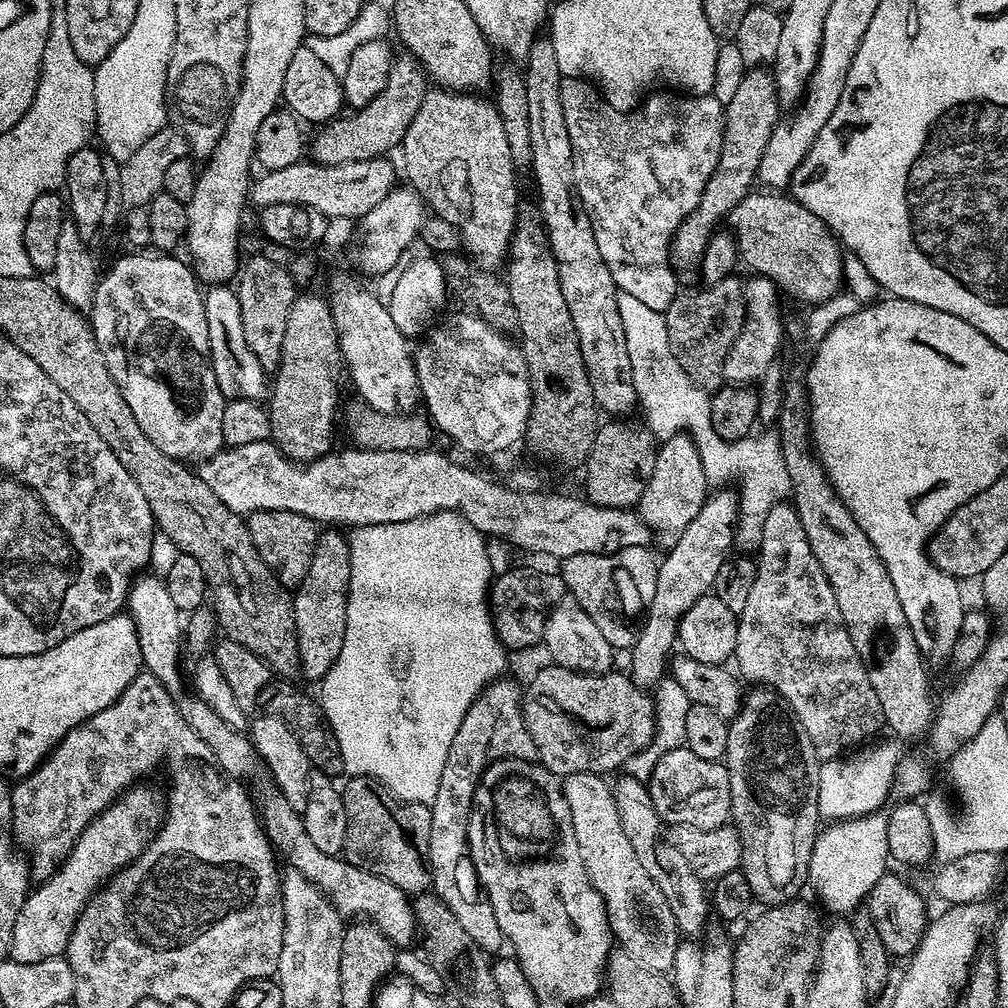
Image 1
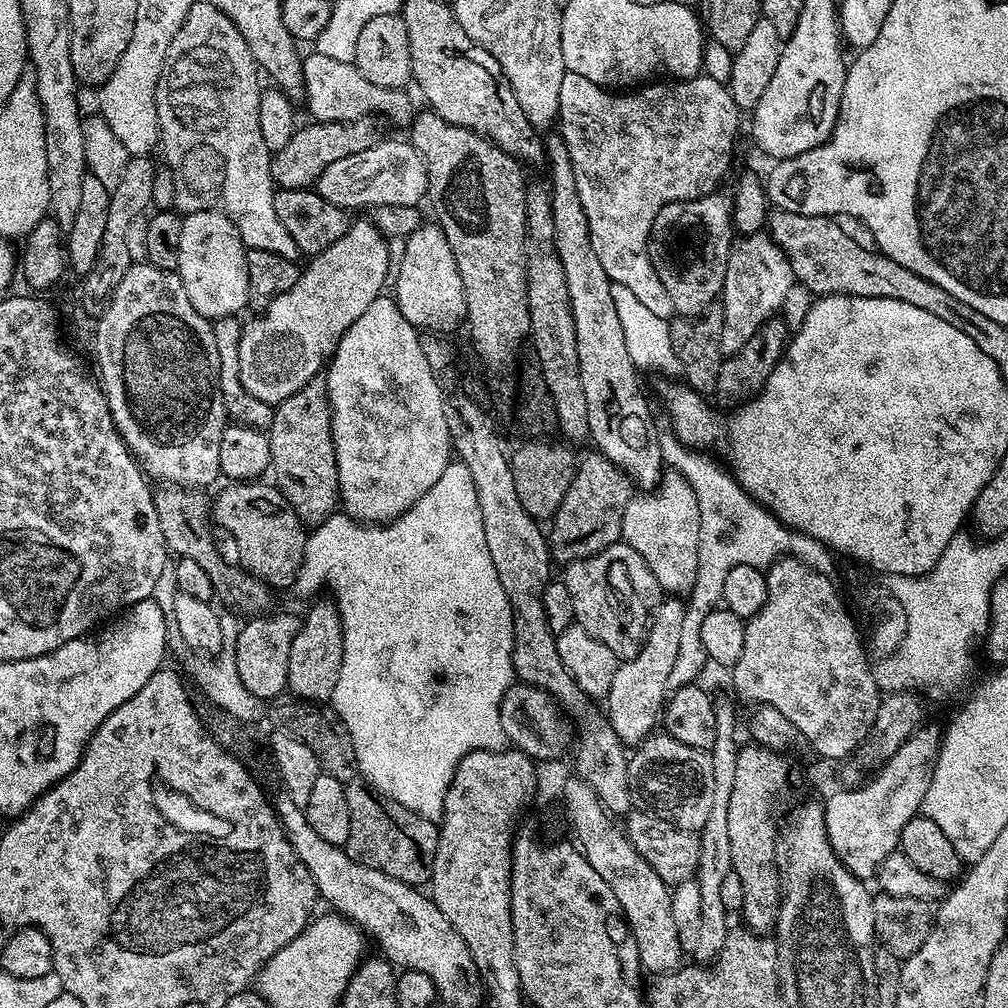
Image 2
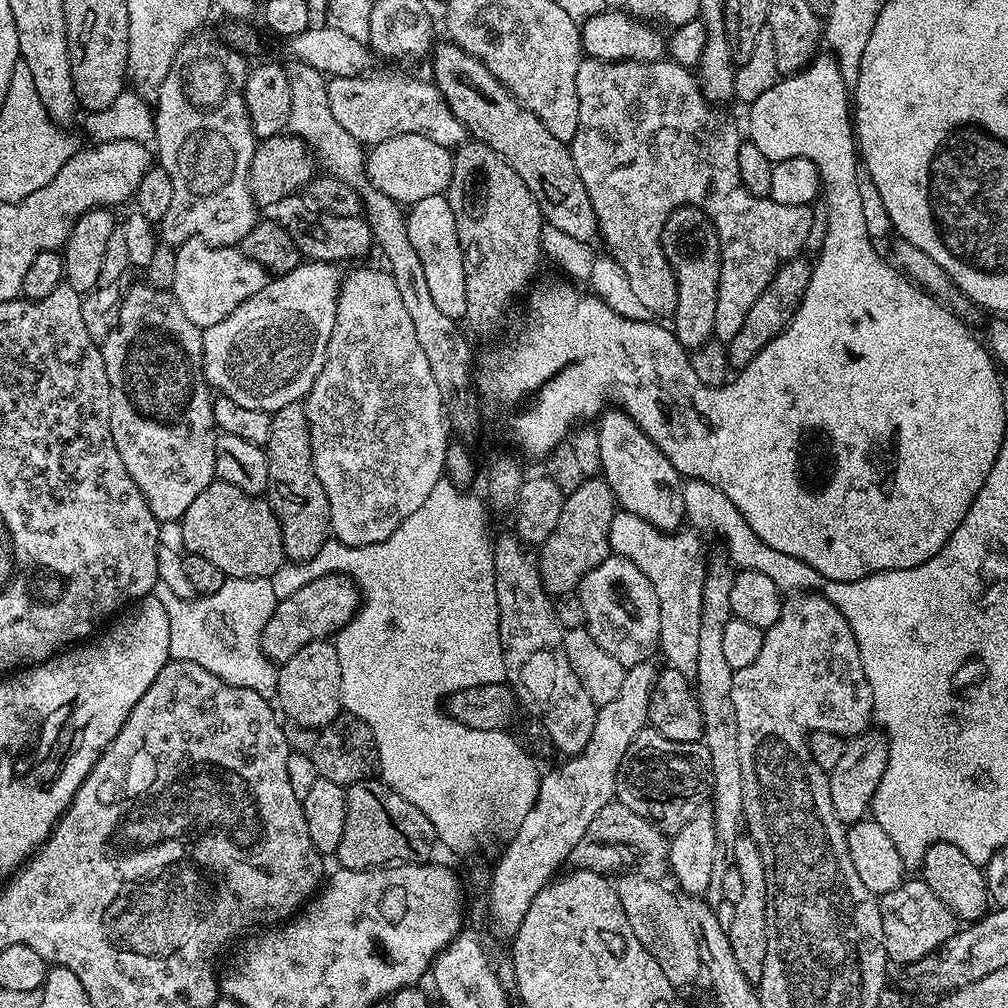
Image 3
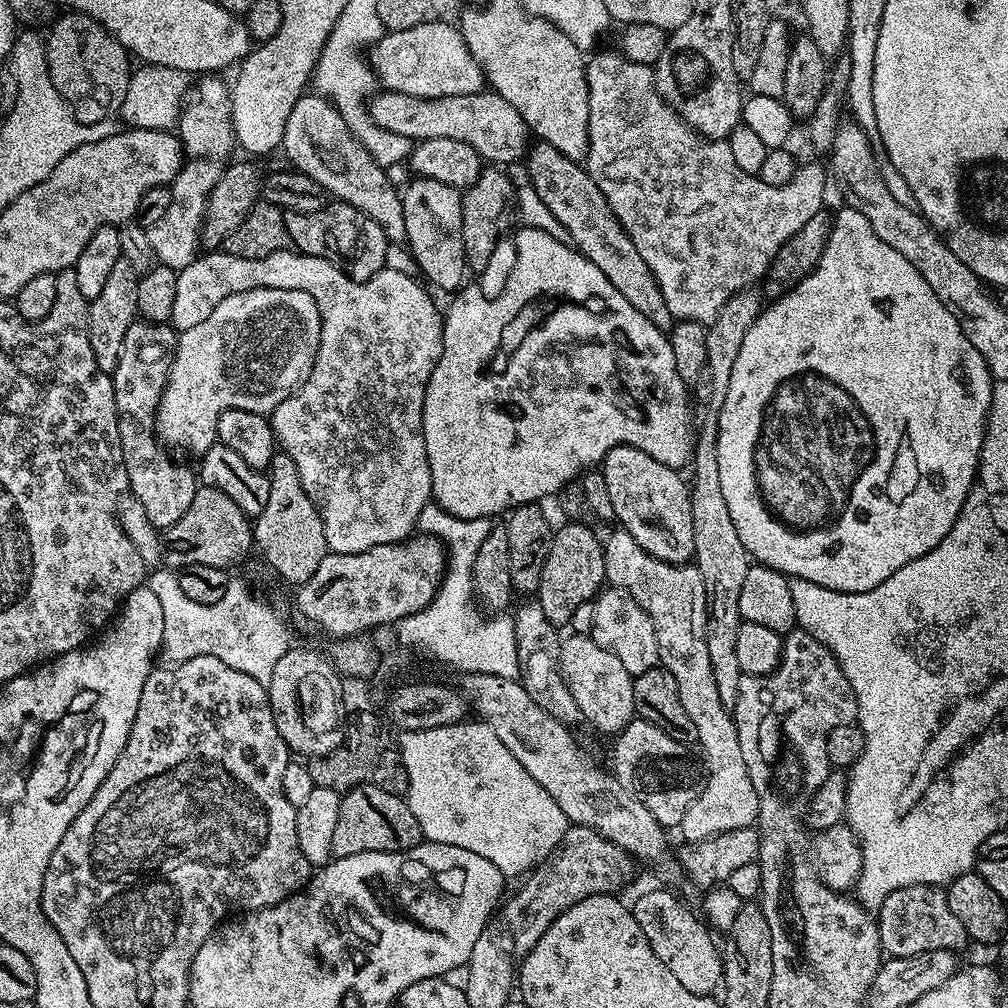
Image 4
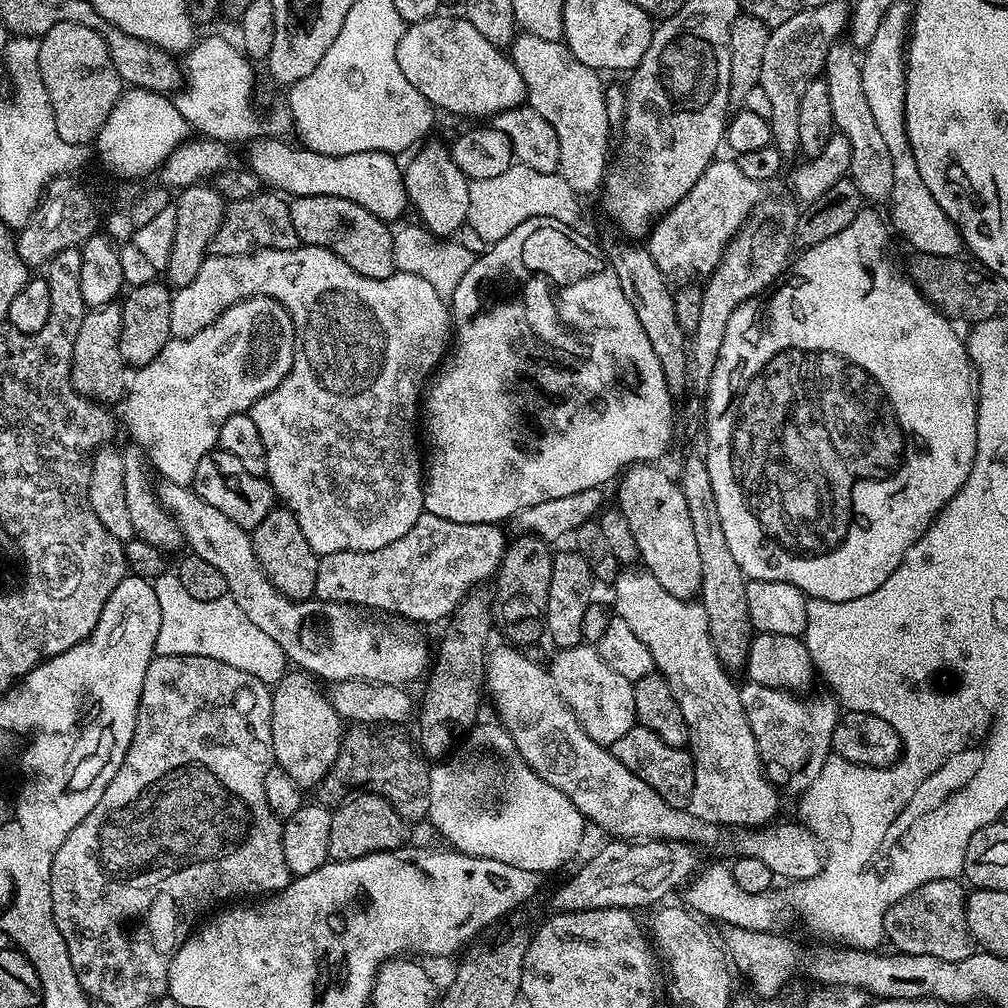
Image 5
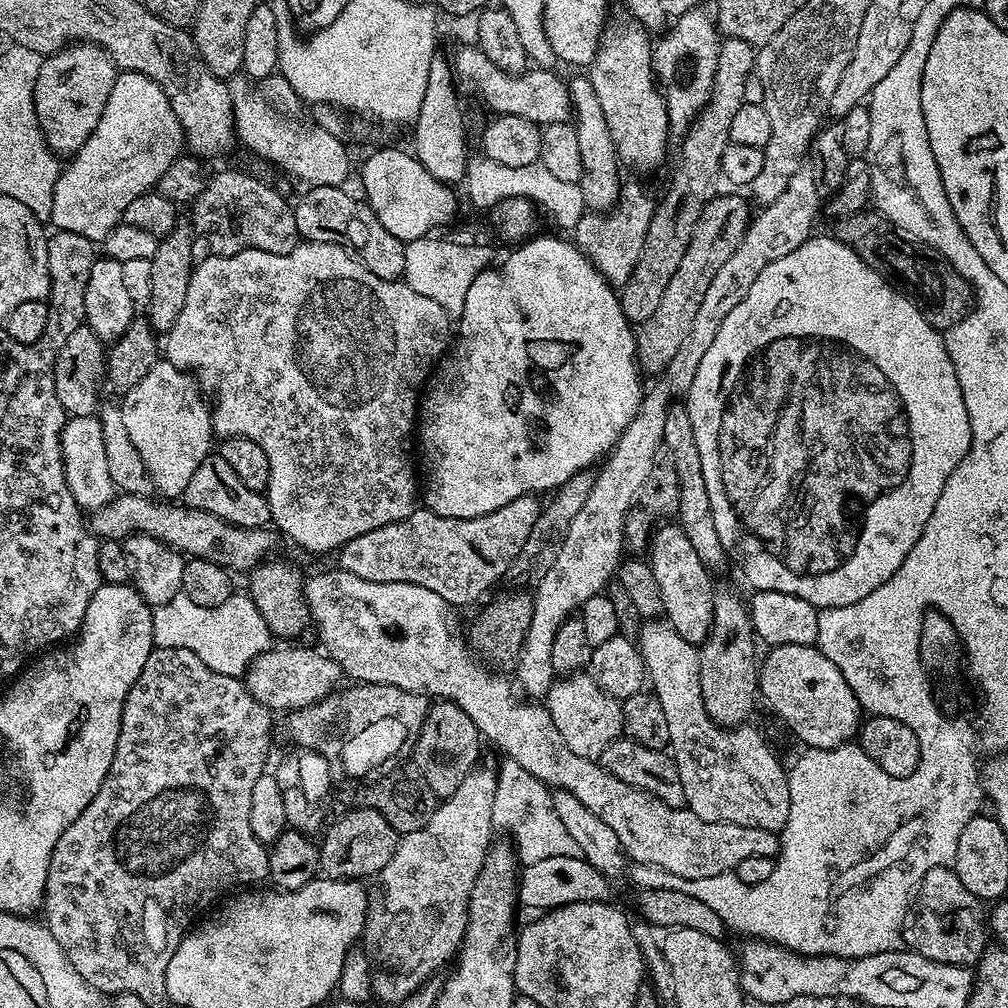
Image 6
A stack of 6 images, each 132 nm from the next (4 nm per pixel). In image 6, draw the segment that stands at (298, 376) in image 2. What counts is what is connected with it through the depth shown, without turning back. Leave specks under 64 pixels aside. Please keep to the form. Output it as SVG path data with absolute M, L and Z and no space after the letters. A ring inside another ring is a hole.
M160 358L138 386L123 393L122 422L150 474L153 489L164 498L183 497L194 470L214 448L212 410L209 401L200 397L196 383L193 373Z

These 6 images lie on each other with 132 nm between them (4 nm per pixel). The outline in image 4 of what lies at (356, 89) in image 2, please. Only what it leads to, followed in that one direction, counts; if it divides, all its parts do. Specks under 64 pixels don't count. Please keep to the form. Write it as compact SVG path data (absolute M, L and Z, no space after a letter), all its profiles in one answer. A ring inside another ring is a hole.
M380 90L371 97L368 112L372 121L382 130L390 130L394 134L402 134L413 142L429 140L430 138L454 138L457 142L466 142L478 150L480 159L492 166L508 166L515 160L523 161L530 147L530 133L522 114L502 98L502 94L491 90L475 92L474 94L454 94L446 98L422 98L401 92Z

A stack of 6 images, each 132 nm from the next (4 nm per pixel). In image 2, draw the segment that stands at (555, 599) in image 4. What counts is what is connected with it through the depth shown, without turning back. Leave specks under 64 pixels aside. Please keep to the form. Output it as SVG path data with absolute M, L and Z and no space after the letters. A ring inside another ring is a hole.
M591 454L579 461L576 465L576 473L570 482L570 490L566 490L566 498L562 498L562 506L558 506L556 515L550 521L550 531L547 533L548 546L552 553L553 561L557 565L563 566L581 560L587 556L598 554L606 550L610 545L617 543L621 539L620 531L622 530L622 514L626 510L626 502L630 502L634 495L634 485L624 471L610 458L599 454Z

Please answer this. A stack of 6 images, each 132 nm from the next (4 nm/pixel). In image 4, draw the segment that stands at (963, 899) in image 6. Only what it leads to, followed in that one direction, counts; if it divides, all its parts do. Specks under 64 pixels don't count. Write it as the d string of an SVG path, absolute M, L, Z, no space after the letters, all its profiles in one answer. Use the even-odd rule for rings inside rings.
M932 882L896 888L894 894L886 896L878 906L876 925L880 931L880 947L889 957L913 956L930 950L956 952L969 943L962 922L958 922L950 910L947 891Z

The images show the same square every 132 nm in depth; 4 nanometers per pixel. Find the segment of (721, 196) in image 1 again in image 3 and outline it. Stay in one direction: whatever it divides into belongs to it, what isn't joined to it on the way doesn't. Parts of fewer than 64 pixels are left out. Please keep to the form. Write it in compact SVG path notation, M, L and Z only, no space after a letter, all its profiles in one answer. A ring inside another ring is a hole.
M675 208L666 218L660 235L668 269L676 279L676 308L670 323L676 340L687 350L705 347L716 331L716 311L720 297L720 236L712 219L701 208Z

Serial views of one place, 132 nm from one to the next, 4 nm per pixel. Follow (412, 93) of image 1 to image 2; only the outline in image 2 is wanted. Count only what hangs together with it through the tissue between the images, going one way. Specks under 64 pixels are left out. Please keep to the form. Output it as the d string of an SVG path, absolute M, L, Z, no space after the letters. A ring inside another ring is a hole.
M363 116L346 122L308 122L308 125L297 127L296 133L278 150L272 158L272 179L281 189L311 189L316 180L334 162L341 158L350 158L358 150L374 146L382 136L377 121L372 116Z

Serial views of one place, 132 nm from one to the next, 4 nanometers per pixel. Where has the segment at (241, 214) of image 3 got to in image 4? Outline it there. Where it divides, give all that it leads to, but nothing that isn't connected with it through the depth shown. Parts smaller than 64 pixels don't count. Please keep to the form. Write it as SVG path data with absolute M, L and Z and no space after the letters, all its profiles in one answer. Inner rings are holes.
M208 74L191 85L190 91L183 100L183 108L180 111L178 123L178 137L183 145L183 151L187 159L184 160L180 172L171 183L172 201L166 214L154 222L154 226L147 228L150 238L150 250L154 250L157 261L163 267L173 268L176 273L180 273L190 262L194 262L201 251L200 228L204 225L204 211L210 190L224 177L224 171L228 168L233 159L232 148L237 147L236 135L232 129L232 93L227 83L220 81L221 77L216 74Z

